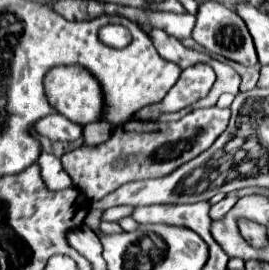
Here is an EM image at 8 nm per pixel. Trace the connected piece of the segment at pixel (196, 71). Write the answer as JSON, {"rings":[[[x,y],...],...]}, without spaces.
{"rings":[[[192,65],[182,71],[176,87],[156,105],[148,105],[140,109],[134,117],[140,121],[154,121],[162,113],[180,111],[198,99],[206,97],[214,85],[214,71],[208,65]]]}

